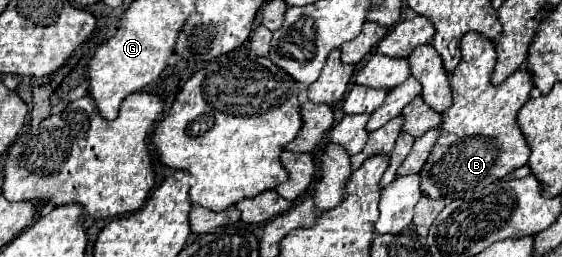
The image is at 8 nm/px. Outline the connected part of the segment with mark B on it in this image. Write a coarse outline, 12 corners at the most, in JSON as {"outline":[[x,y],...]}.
{"outline":[[462,36],[452,106],[420,190],[464,198],[528,162],[516,114],[528,70],[500,86],[496,50]]}

